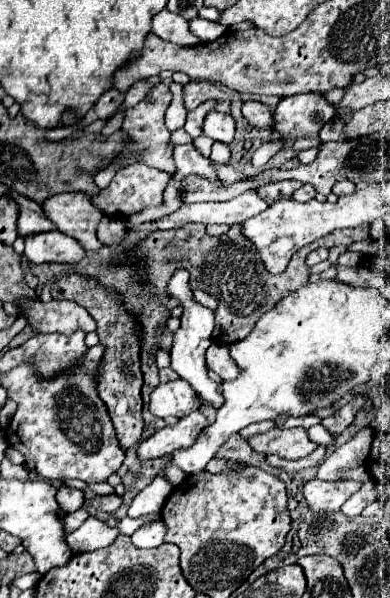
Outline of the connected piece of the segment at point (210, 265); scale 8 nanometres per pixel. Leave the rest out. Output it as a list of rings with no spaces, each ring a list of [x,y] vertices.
[[[185,224],[179,230],[169,230],[169,232],[153,232],[145,240],[141,240],[133,250],[131,256],[127,258],[131,264],[139,266],[141,270],[141,280],[145,284],[151,284],[153,290],[151,294],[155,300],[173,310],[177,306],[177,300],[167,294],[167,282],[173,274],[175,268],[185,268],[189,270],[189,284],[191,290],[205,290],[213,298],[219,300],[219,306],[214,311],[215,327],[212,333],[213,341],[218,344],[231,344],[249,335],[253,330],[255,322],[263,312],[273,308],[281,298],[287,294],[295,292],[297,288],[305,286],[309,282],[309,268],[305,264],[305,258],[309,252],[317,248],[333,248],[333,246],[349,246],[359,240],[369,240],[369,226],[357,226],[357,228],[345,228],[345,230],[335,230],[327,234],[325,238],[316,240],[312,244],[303,246],[295,258],[291,258],[287,270],[283,274],[269,274],[265,266],[261,266],[261,256],[257,254],[255,246],[243,238],[241,228],[233,226],[225,236],[221,238],[211,238],[205,232],[205,226],[201,224]]]

